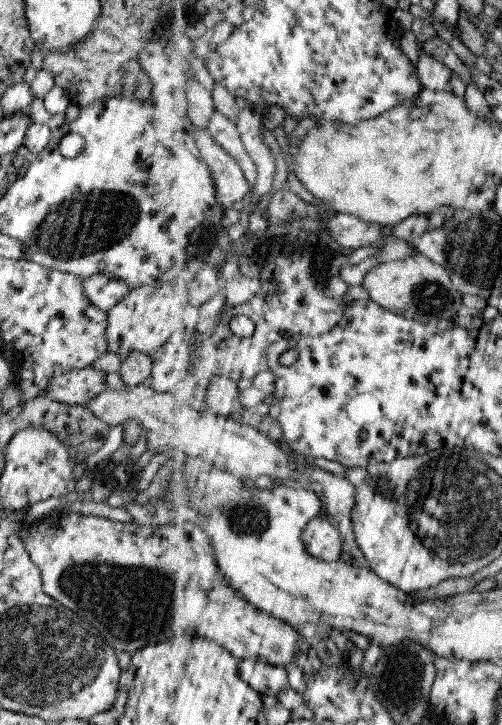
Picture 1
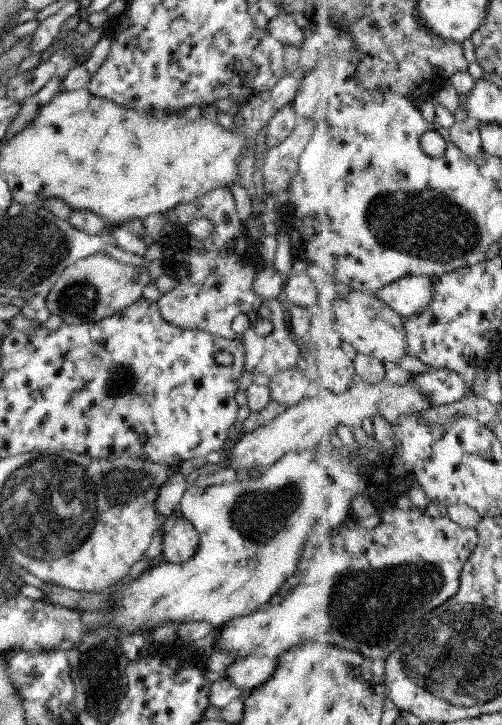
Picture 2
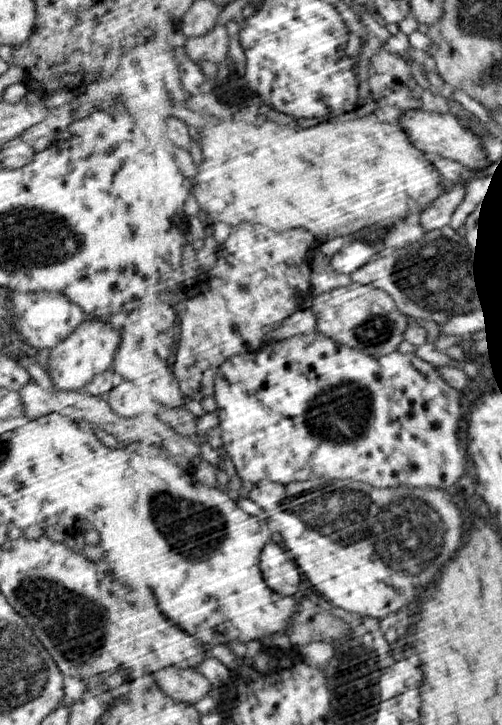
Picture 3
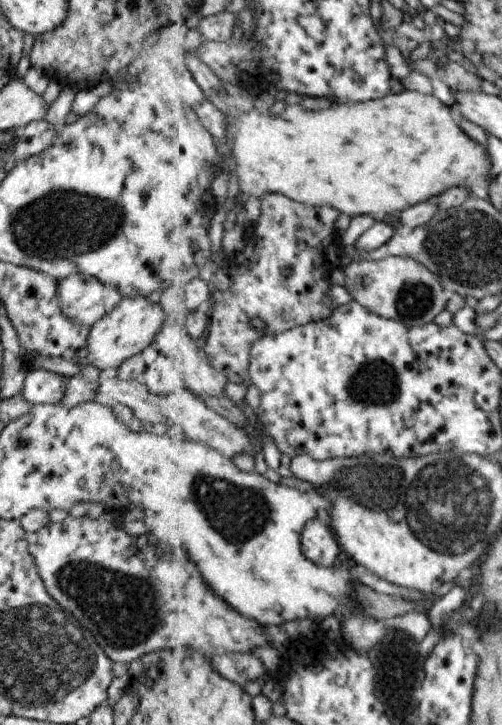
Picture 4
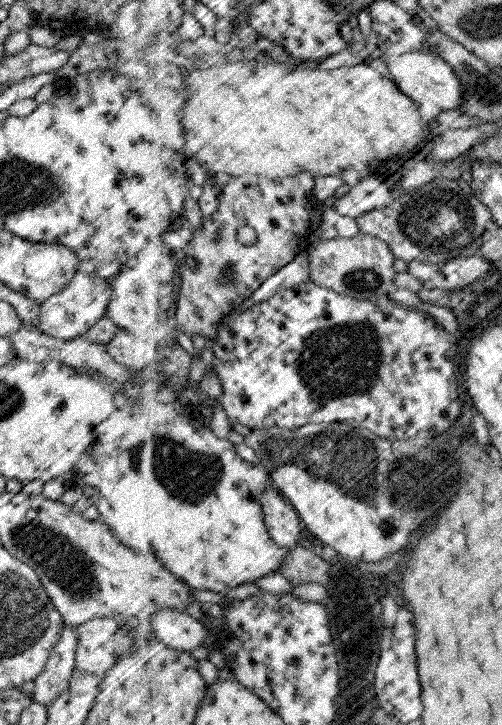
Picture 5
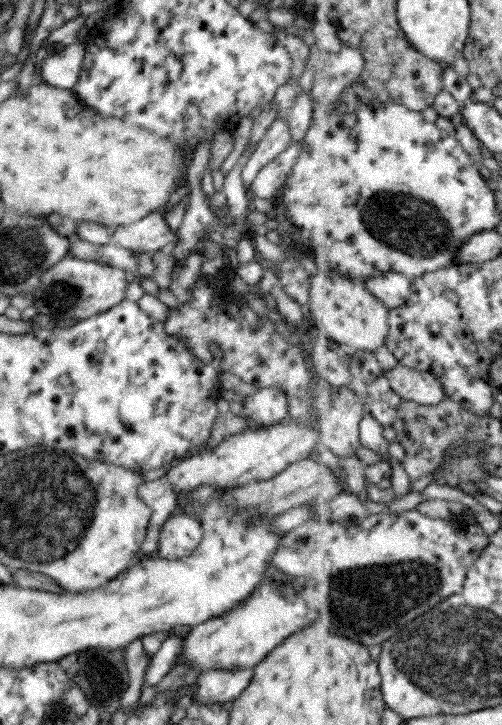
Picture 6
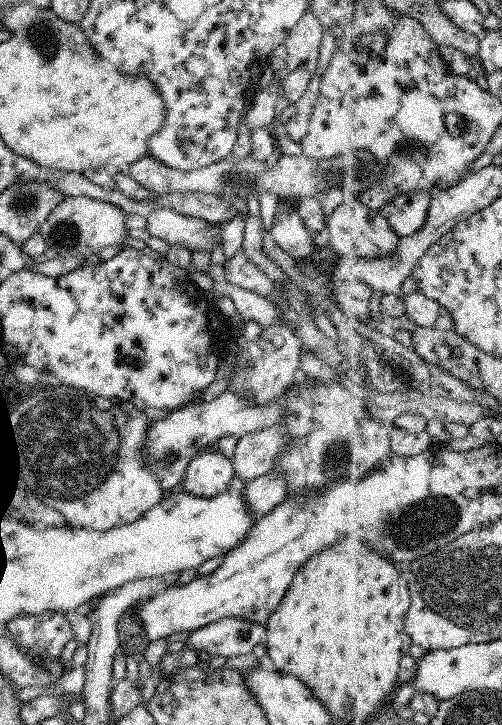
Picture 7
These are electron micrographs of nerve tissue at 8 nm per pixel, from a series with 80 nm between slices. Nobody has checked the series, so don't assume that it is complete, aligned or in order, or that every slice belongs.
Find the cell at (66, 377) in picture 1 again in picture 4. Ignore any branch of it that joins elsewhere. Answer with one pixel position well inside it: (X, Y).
(40, 387)

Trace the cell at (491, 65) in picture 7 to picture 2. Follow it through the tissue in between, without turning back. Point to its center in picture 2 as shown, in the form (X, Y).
(498, 140)

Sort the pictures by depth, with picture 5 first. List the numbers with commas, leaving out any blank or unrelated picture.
5, 3, 4, 2, 1, 6, 7

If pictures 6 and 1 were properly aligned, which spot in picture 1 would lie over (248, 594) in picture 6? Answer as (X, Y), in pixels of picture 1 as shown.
(253, 594)

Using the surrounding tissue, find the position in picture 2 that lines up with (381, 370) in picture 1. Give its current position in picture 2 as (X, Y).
(120, 370)

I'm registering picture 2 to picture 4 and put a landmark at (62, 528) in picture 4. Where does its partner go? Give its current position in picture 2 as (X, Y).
(439, 528)

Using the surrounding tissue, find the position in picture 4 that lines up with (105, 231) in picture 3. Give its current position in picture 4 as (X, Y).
(130, 213)

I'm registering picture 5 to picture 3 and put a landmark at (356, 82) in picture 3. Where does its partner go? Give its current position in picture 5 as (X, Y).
(360, 30)

